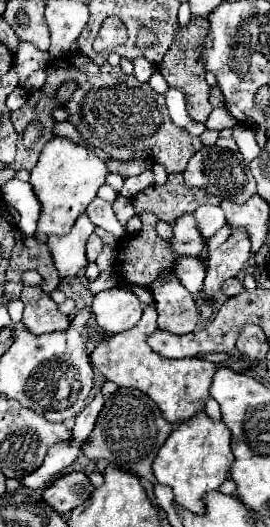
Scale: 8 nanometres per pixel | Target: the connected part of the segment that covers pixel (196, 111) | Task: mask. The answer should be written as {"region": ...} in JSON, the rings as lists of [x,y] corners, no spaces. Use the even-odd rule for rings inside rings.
{"region":[[[191,17],[189,25],[181,25],[177,29],[177,35],[173,37],[169,53],[165,55],[165,59],[157,67],[159,73],[165,77],[165,81],[185,95],[185,103],[187,103],[189,115],[195,121],[201,121],[201,123],[205,123],[209,113],[213,111],[213,107],[209,103],[209,85],[205,81],[203,61],[201,61],[201,55],[199,55],[199,49],[197,49],[197,45],[203,41],[207,31],[209,31],[209,21],[205,17]]]}

